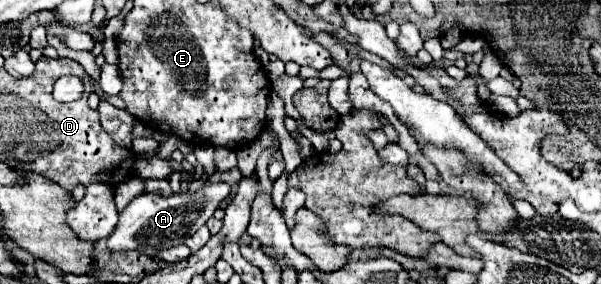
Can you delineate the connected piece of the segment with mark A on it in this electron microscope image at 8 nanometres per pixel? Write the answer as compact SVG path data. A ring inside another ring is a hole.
M214 183L206 185L196 193L184 191L180 195L162 197L156 193L142 193L134 197L120 213L118 223L112 231L112 235L106 241L106 247L110 253L120 251L138 251L148 257L156 257L160 251L166 251L170 247L182 245L190 233L198 231L214 213L214 209L228 197L230 185L228 183Z

